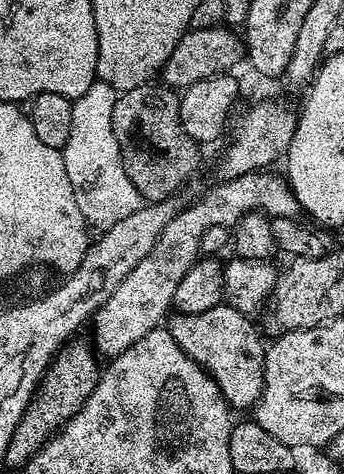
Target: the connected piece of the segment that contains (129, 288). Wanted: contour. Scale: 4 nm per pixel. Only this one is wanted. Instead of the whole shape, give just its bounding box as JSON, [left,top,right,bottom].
[93,172,300,359]

